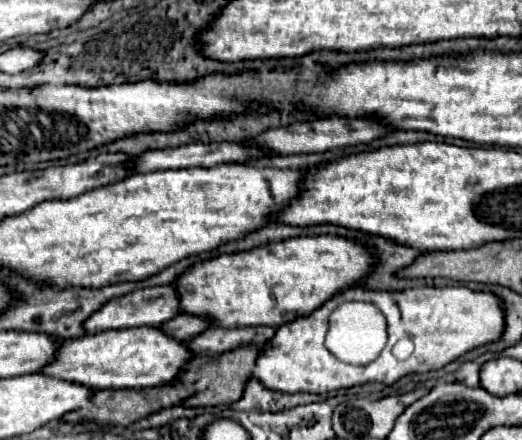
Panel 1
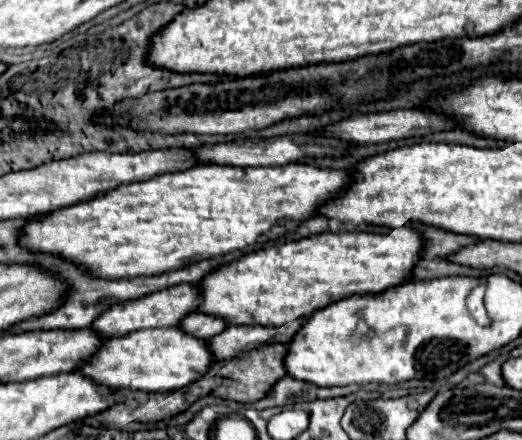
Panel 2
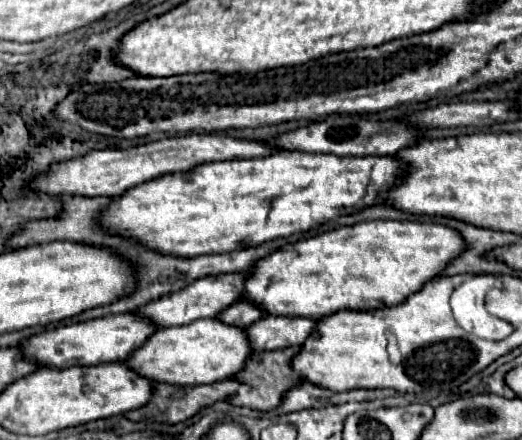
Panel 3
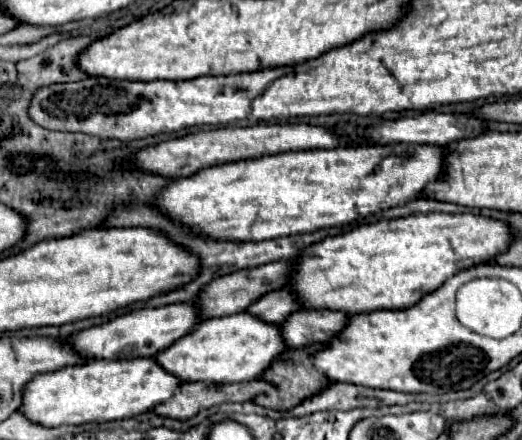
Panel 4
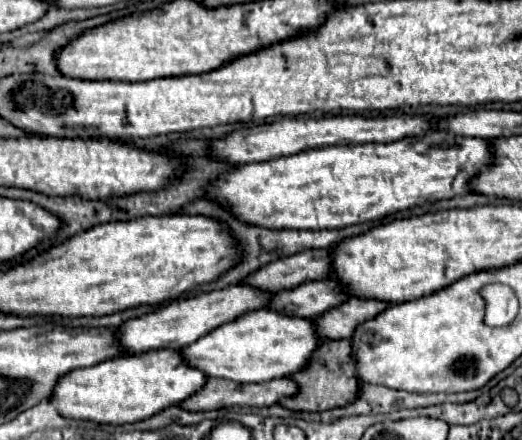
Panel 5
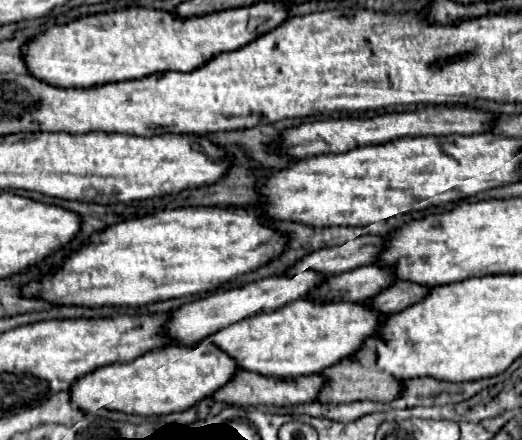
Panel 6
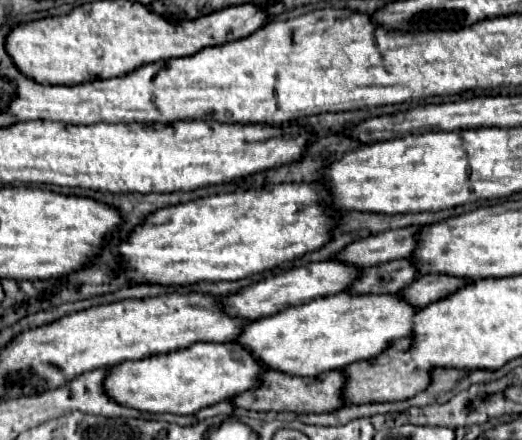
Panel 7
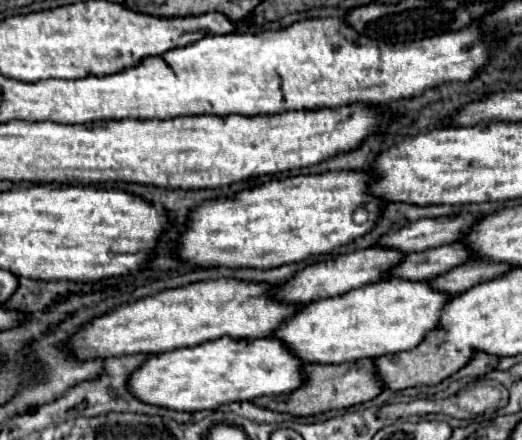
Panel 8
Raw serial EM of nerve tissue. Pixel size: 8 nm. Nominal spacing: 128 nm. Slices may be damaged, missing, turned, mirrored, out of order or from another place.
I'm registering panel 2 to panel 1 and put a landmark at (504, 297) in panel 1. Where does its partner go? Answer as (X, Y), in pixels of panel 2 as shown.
(512, 292)

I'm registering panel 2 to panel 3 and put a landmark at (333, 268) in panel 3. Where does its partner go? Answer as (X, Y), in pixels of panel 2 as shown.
(325, 273)

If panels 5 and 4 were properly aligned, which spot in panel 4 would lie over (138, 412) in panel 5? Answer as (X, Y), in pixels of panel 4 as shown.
(138, 412)

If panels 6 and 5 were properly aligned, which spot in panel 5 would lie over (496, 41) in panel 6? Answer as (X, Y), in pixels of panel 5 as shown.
(502, 37)

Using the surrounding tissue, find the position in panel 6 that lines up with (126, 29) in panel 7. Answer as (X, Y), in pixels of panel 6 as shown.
(120, 33)

